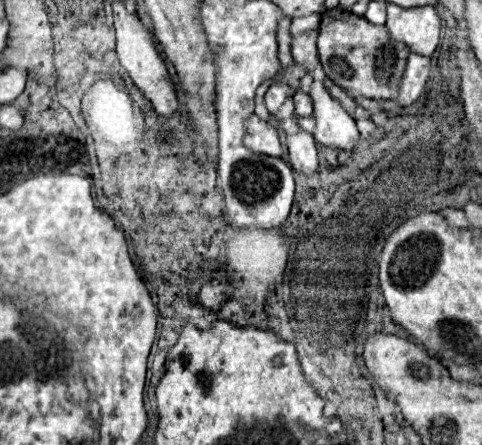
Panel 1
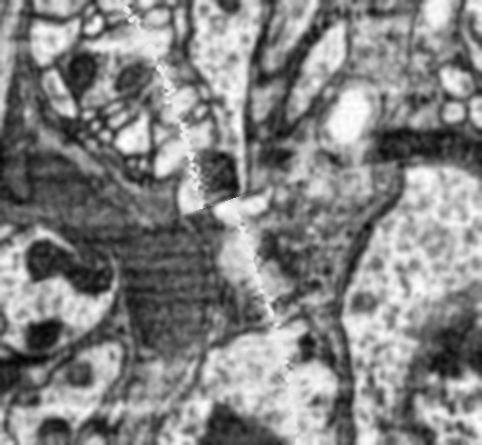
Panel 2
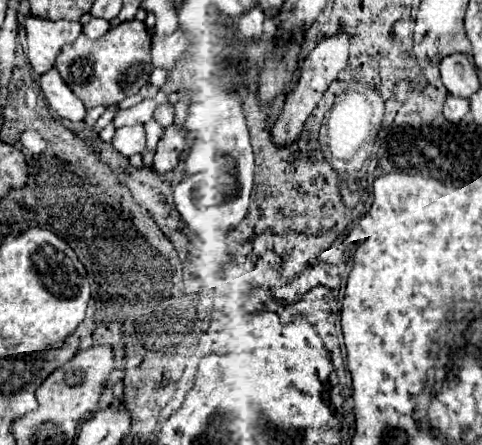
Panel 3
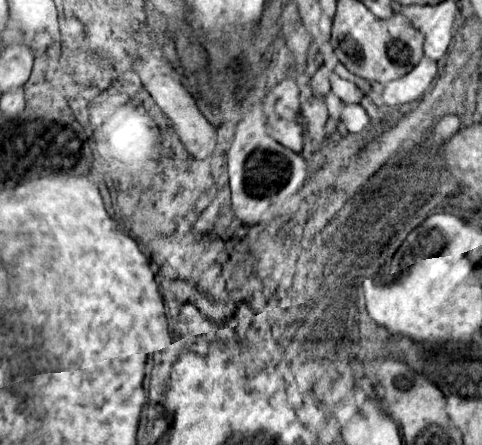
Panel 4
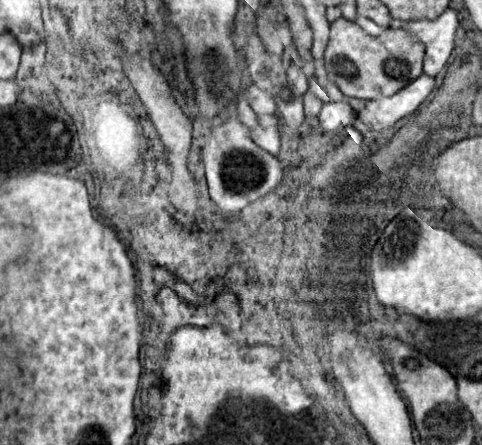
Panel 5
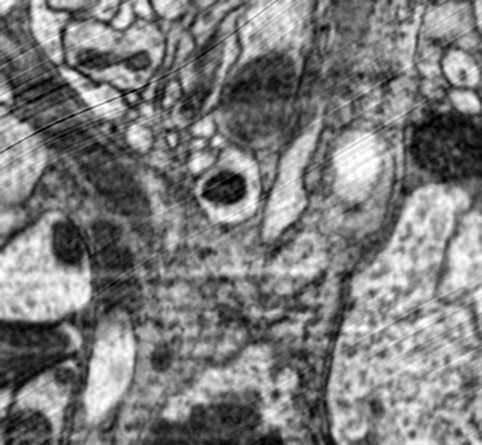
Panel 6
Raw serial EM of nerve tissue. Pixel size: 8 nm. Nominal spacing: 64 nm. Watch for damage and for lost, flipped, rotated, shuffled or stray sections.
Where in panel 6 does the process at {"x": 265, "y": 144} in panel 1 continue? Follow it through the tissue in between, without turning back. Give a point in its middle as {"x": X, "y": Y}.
{"x": 199, "y": 162}

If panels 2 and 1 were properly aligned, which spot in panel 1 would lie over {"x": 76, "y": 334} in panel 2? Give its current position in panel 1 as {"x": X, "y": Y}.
{"x": 422, "y": 331}

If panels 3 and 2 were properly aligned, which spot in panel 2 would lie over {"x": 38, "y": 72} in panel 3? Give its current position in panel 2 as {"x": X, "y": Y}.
{"x": 38, "y": 70}

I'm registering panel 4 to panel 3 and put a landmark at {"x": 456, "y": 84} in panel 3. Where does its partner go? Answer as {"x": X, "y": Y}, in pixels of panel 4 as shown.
{"x": 14, "y": 80}

